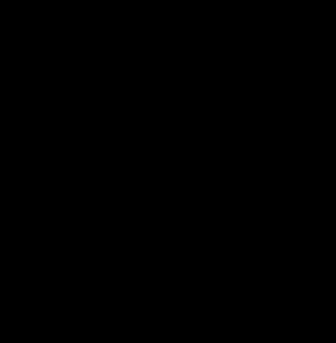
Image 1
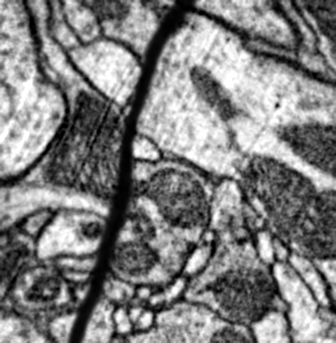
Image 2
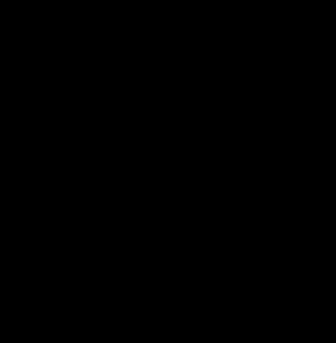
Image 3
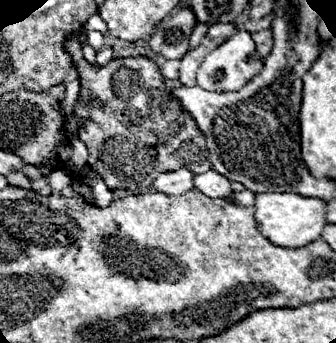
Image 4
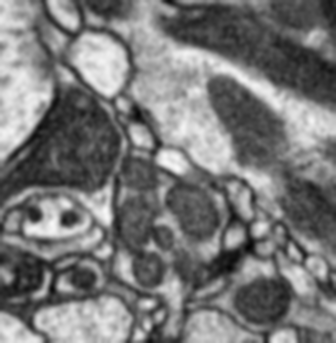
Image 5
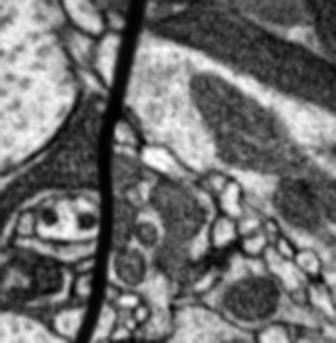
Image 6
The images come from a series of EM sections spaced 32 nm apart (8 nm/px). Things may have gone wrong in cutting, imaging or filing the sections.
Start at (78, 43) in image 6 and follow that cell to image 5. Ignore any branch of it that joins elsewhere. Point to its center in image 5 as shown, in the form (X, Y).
(56, 40)

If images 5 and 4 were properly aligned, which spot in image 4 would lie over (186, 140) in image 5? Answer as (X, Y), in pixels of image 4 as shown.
(172, 208)

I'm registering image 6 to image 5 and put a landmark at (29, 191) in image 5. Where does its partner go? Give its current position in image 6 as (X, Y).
(44, 194)

